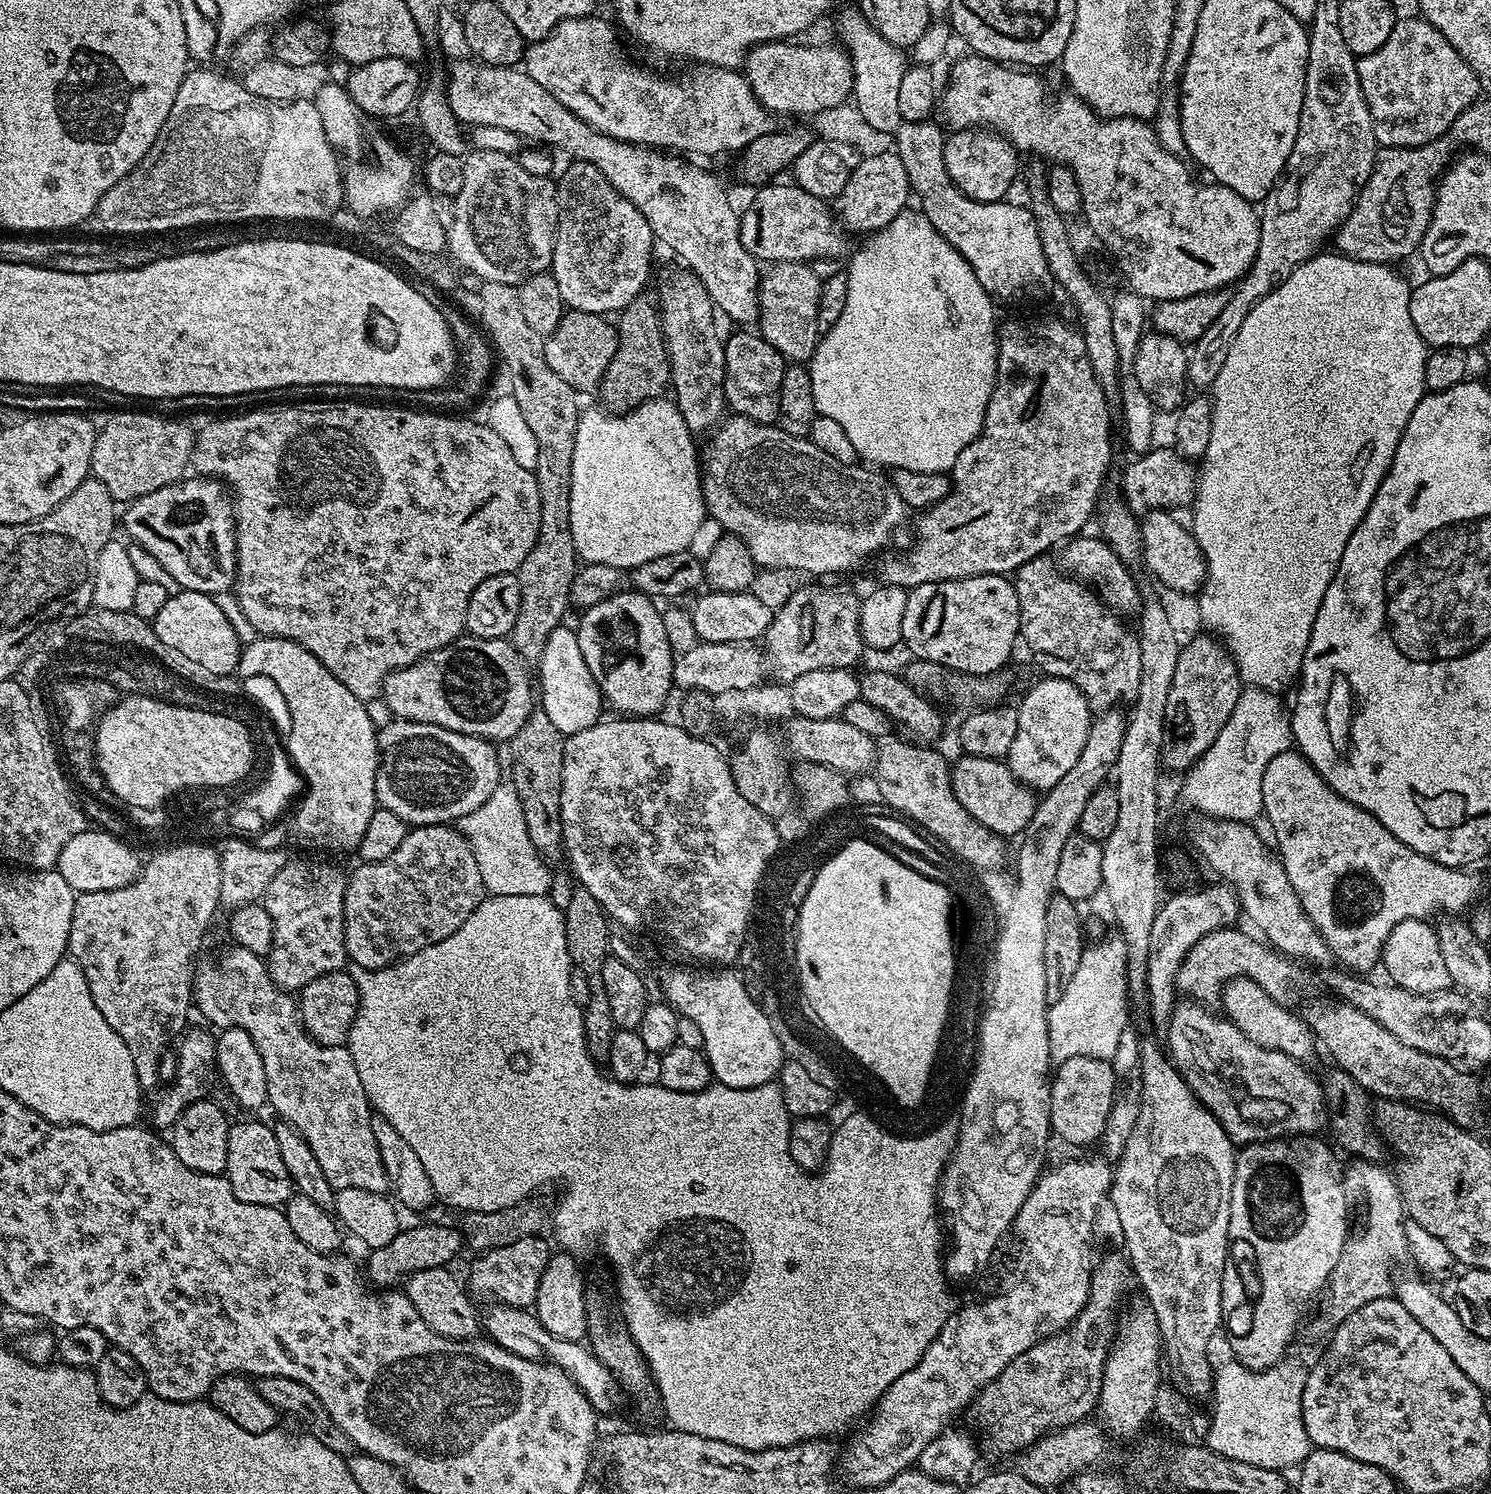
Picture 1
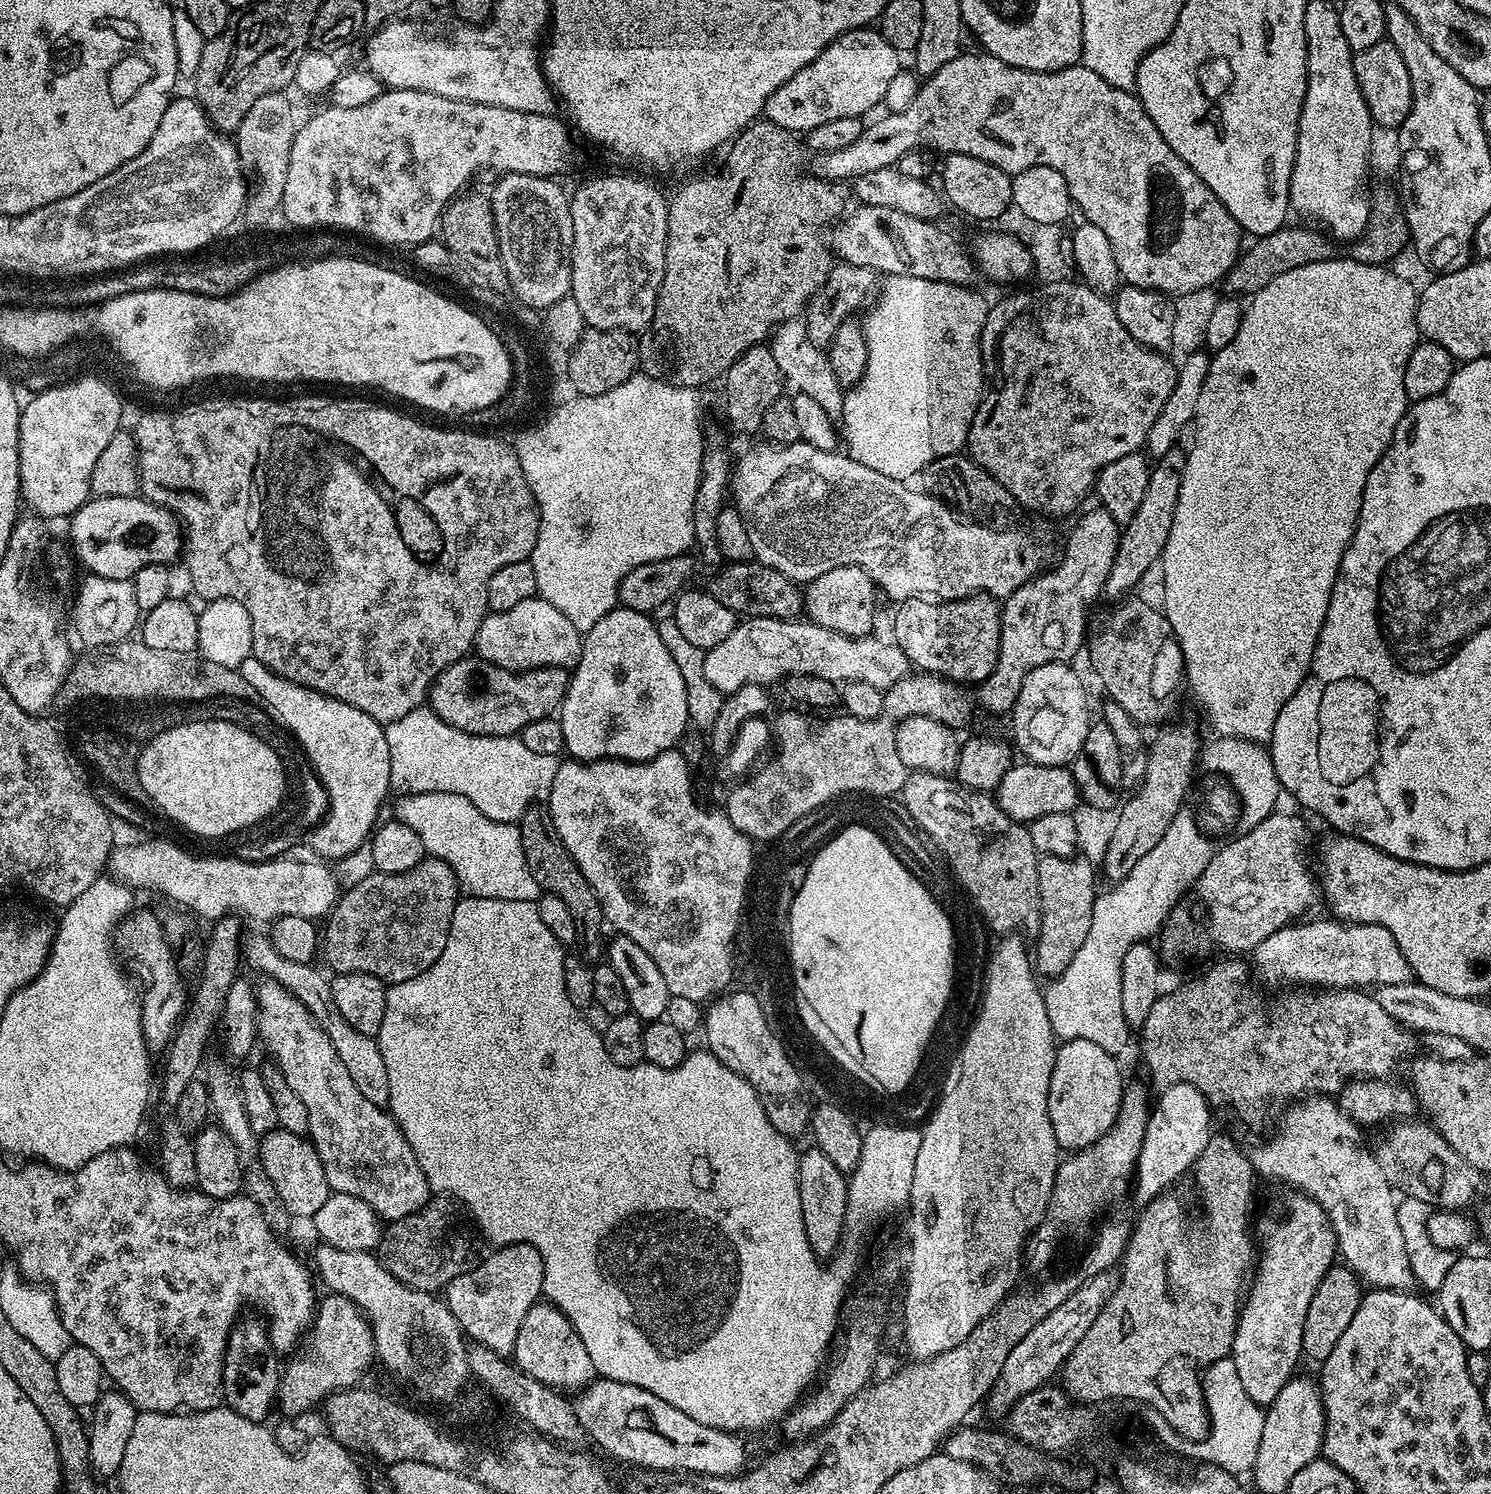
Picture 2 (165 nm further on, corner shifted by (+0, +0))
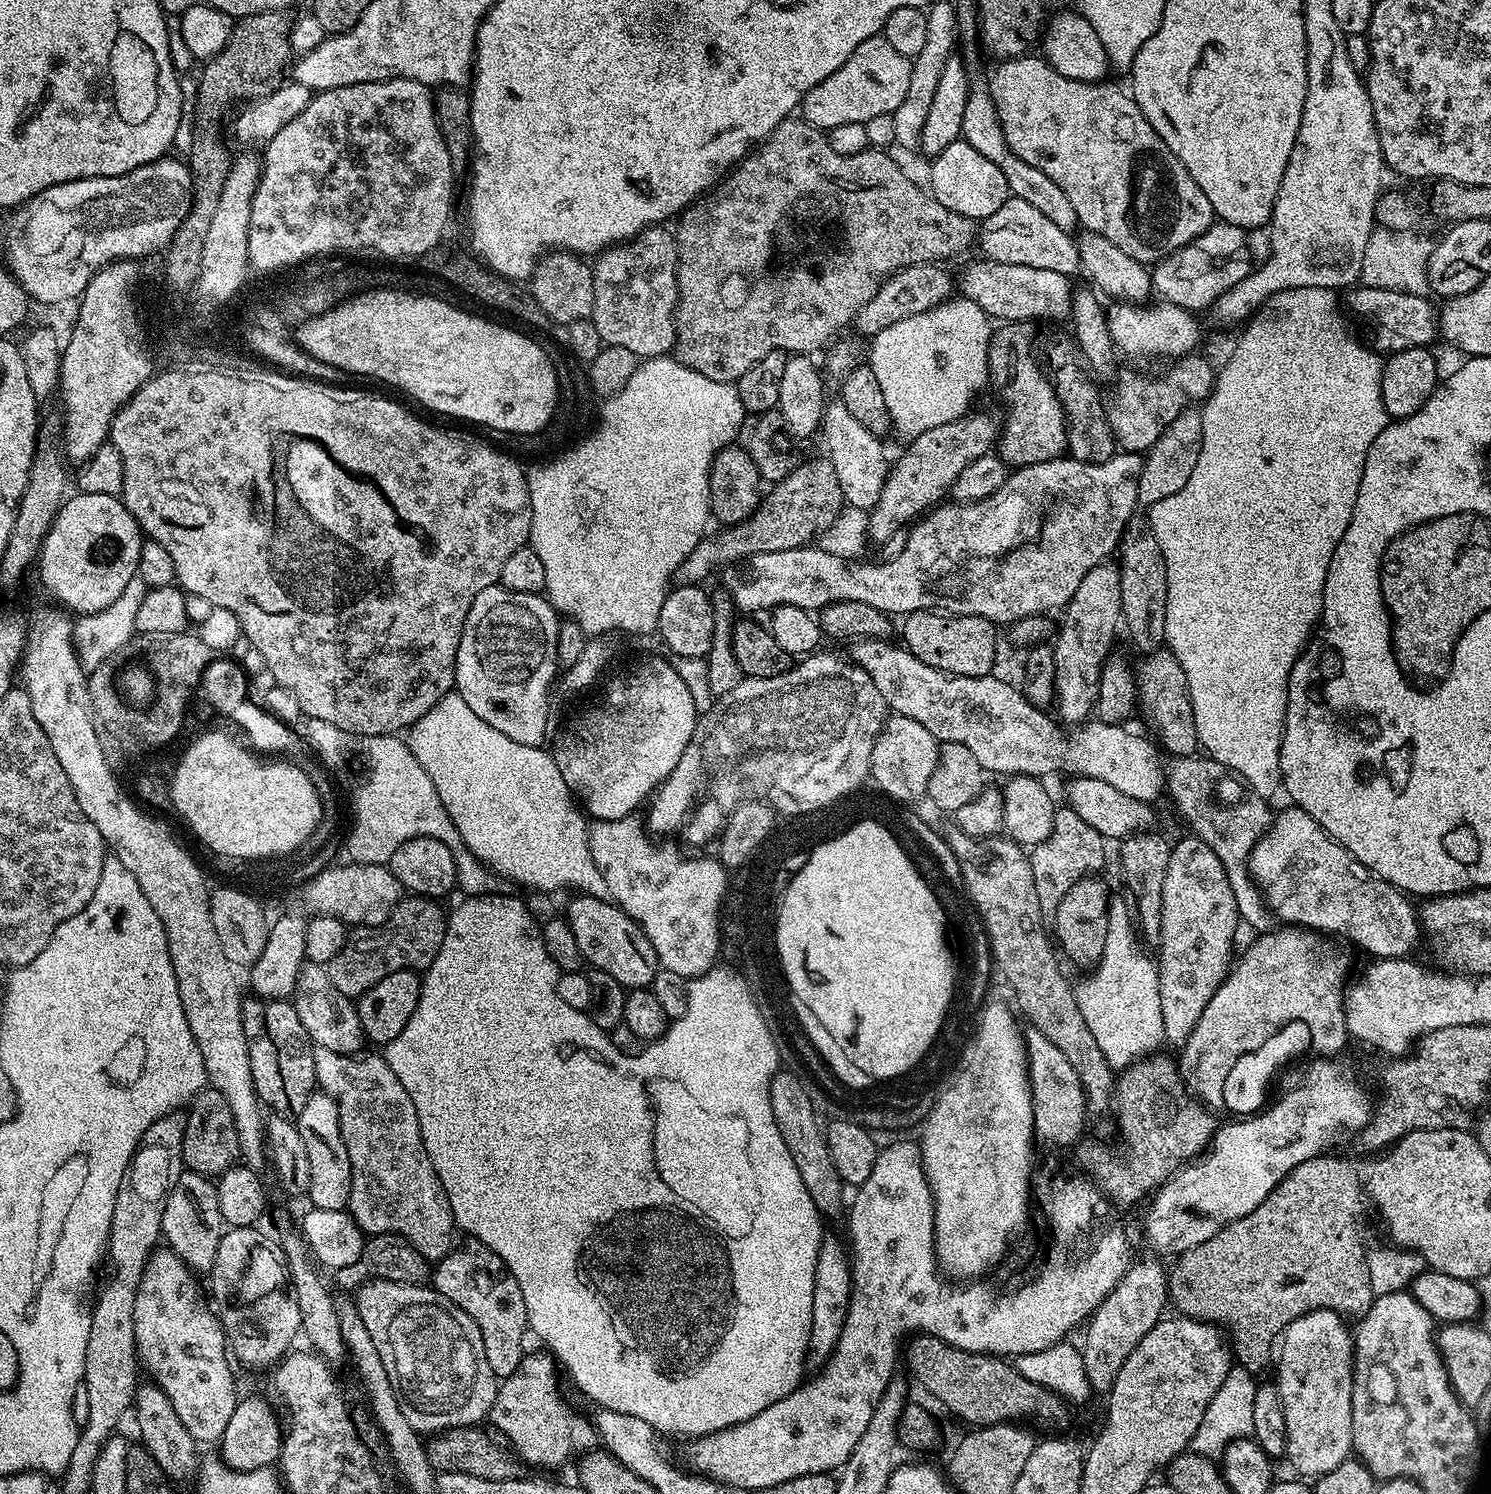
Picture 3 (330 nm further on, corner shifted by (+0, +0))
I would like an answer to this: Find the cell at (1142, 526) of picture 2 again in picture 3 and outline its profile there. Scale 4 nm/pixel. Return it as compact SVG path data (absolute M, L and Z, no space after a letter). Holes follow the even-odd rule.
M1112 562L1094 566L1094 570L1082 578L1078 590L1074 590L1074 598L1070 598L1062 610L1064 621L1058 624L1052 657L1056 667L1055 715L1065 725L1079 725L1093 715L1102 666L1113 655L1112 643L1116 640L1116 631L1120 632L1122 628L1122 610L1120 570Z

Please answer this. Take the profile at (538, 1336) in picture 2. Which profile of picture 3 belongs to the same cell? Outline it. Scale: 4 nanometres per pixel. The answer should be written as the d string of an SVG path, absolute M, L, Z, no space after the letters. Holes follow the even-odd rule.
M529 1351L522 1358L518 1370L499 1381L498 1391L487 1419L492 1420L493 1426L505 1436L503 1439L511 1445L515 1455L525 1465L533 1464L536 1468L560 1468L571 1456L576 1458L595 1449L598 1437L595 1425L589 1417L587 1420L586 1417L568 1409L568 1404L560 1393L556 1361L547 1351L539 1351Z

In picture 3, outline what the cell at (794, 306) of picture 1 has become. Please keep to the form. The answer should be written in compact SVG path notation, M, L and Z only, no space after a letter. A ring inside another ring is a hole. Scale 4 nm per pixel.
M939 263L915 264L914 266L906 266L900 268L885 280L884 285L870 298L870 302L866 302L866 306L862 306L862 310L856 313L854 328L857 328L865 338L876 336L882 330L886 330L886 326L894 326L894 322L902 322L902 318L914 318L914 314L922 314L926 310L930 310L934 306L943 304L949 299L954 292L954 280L948 277L947 267L941 266Z

